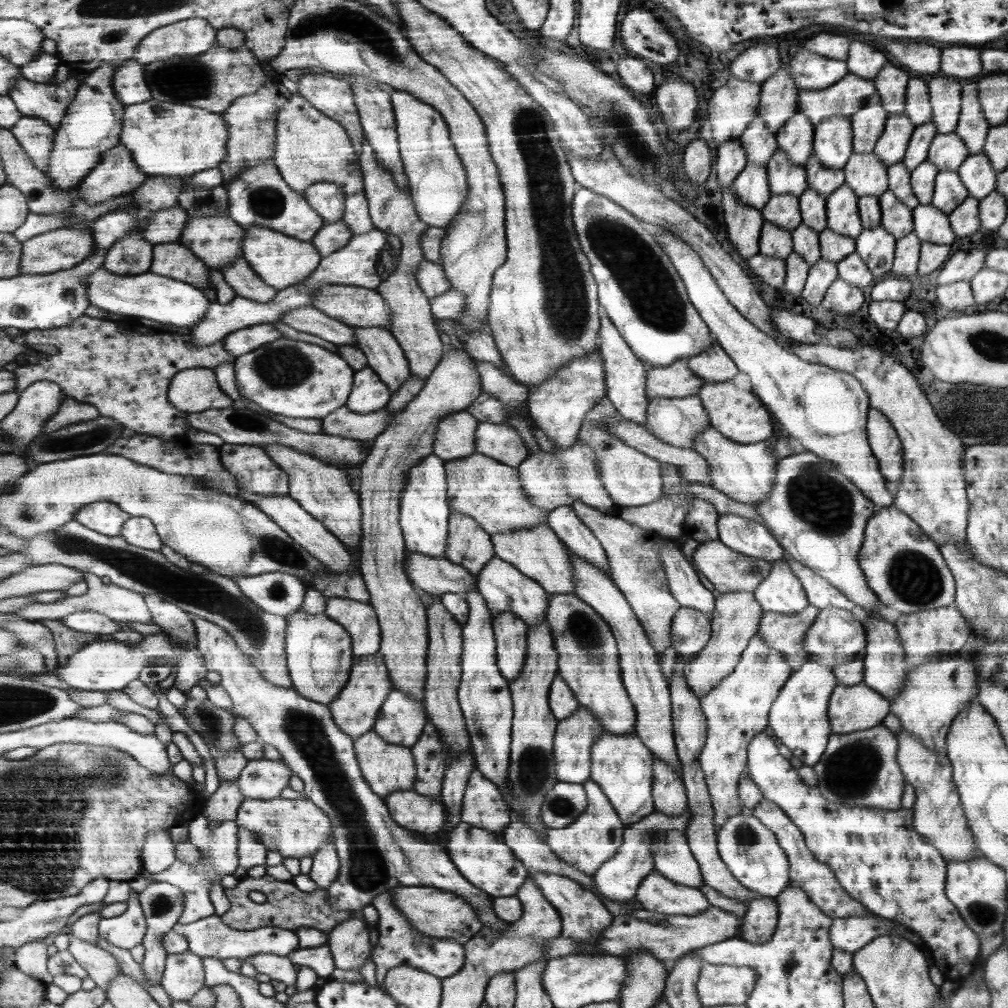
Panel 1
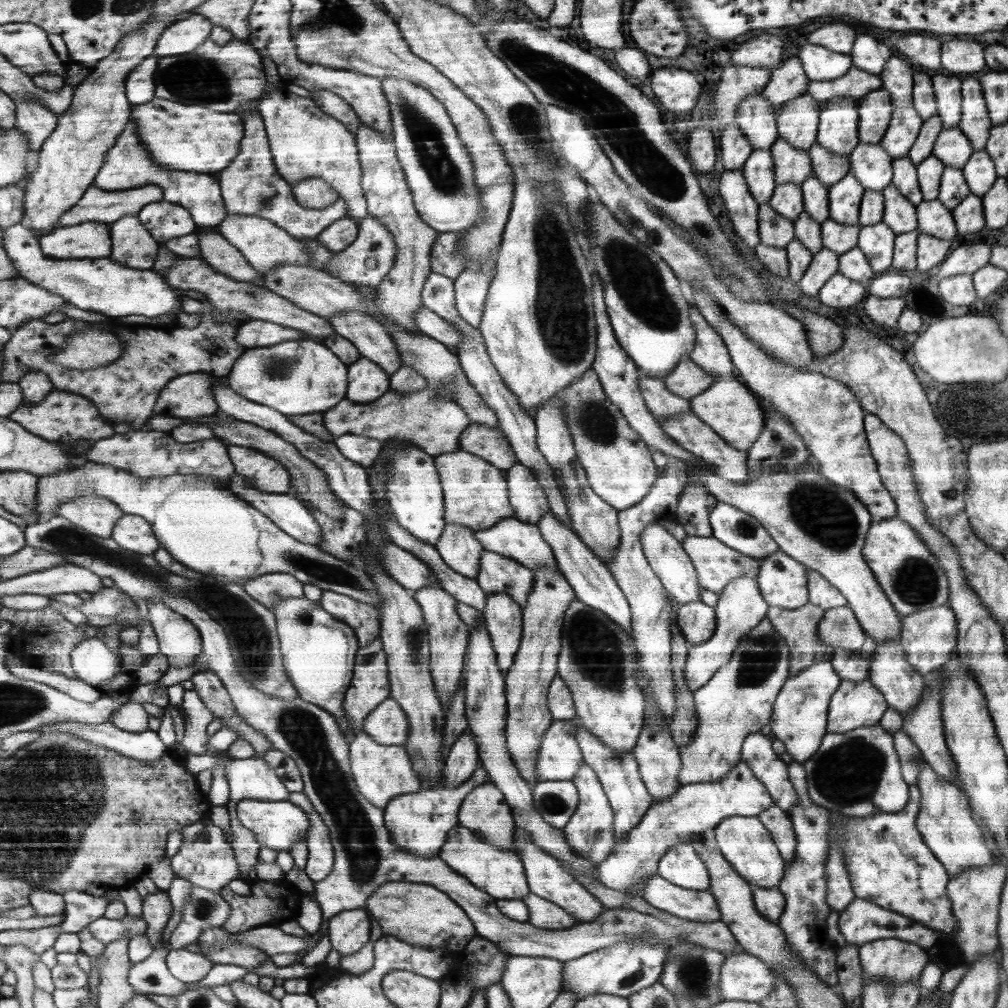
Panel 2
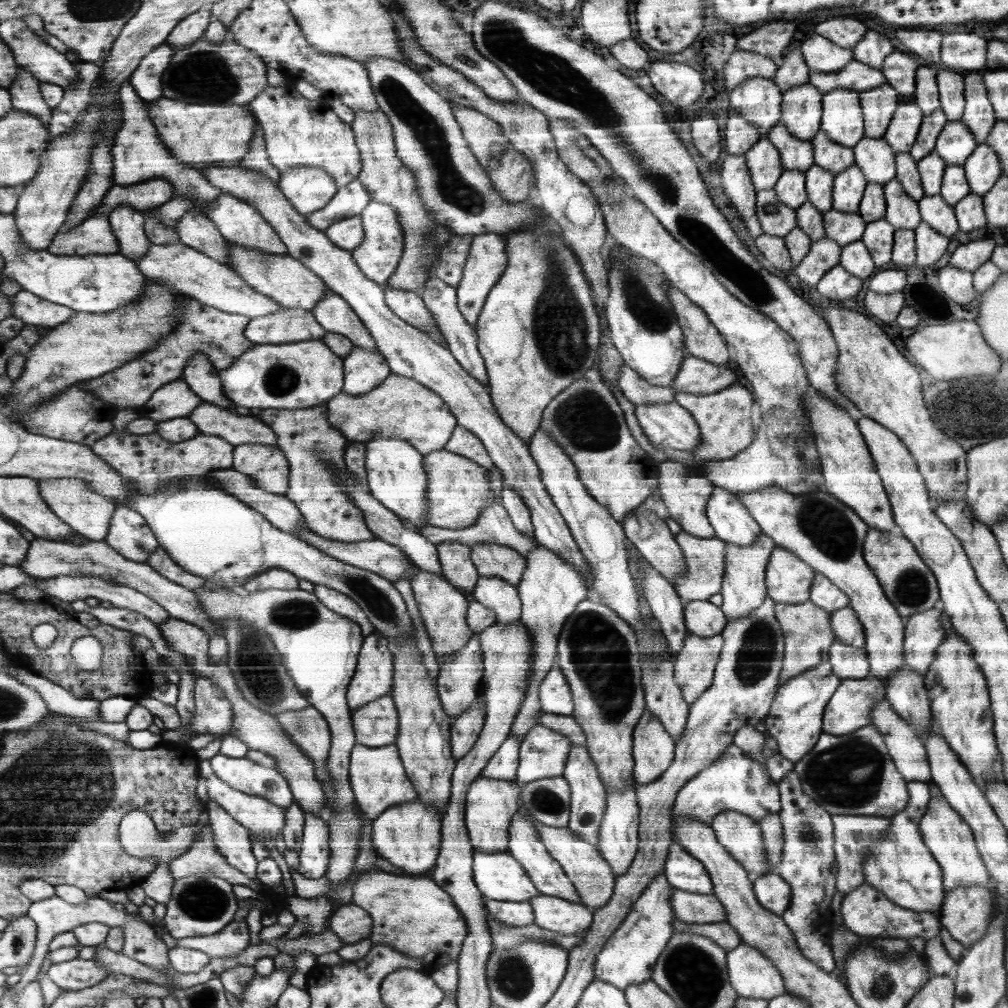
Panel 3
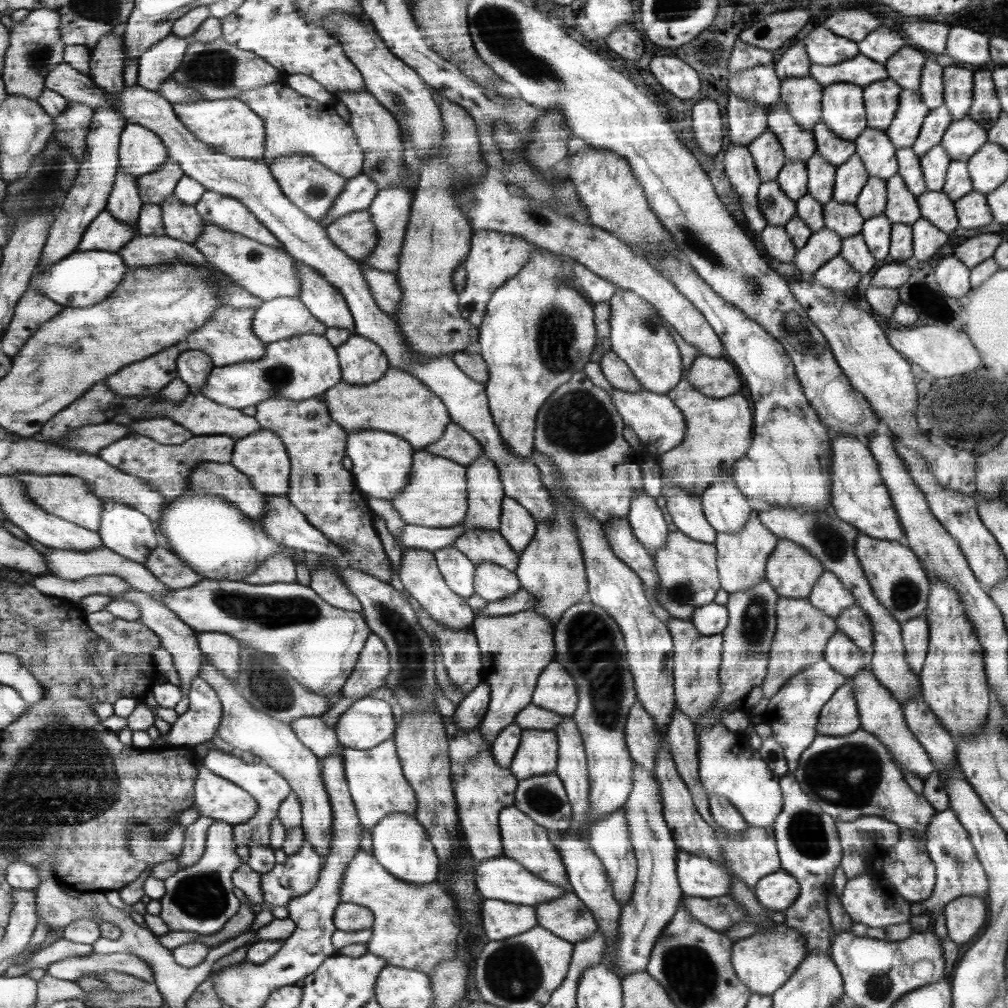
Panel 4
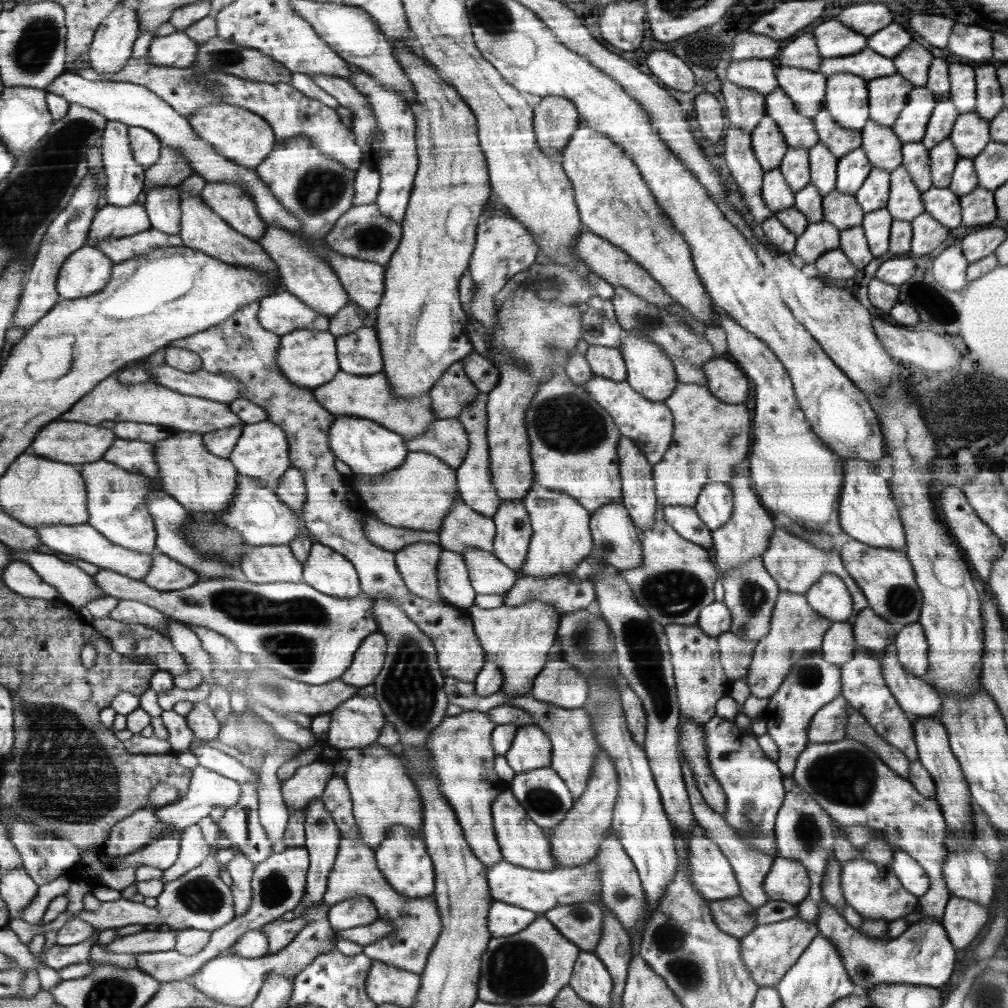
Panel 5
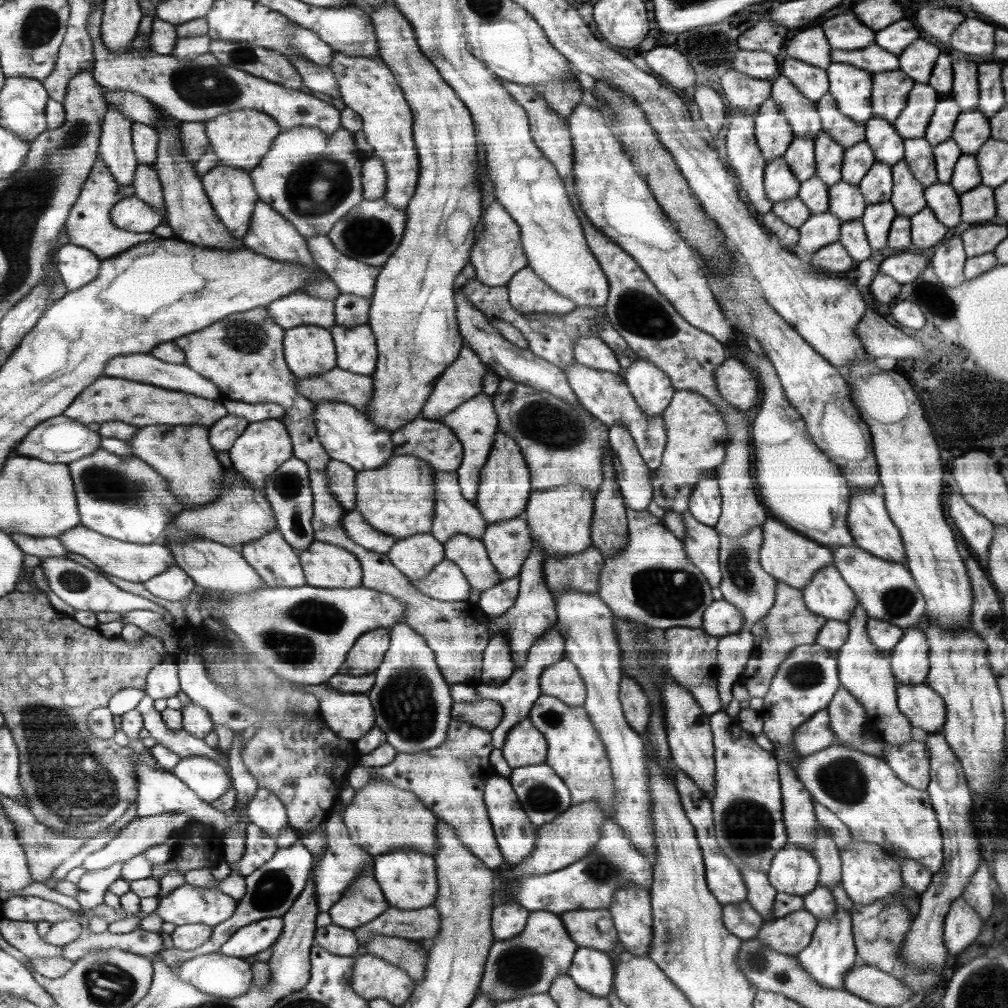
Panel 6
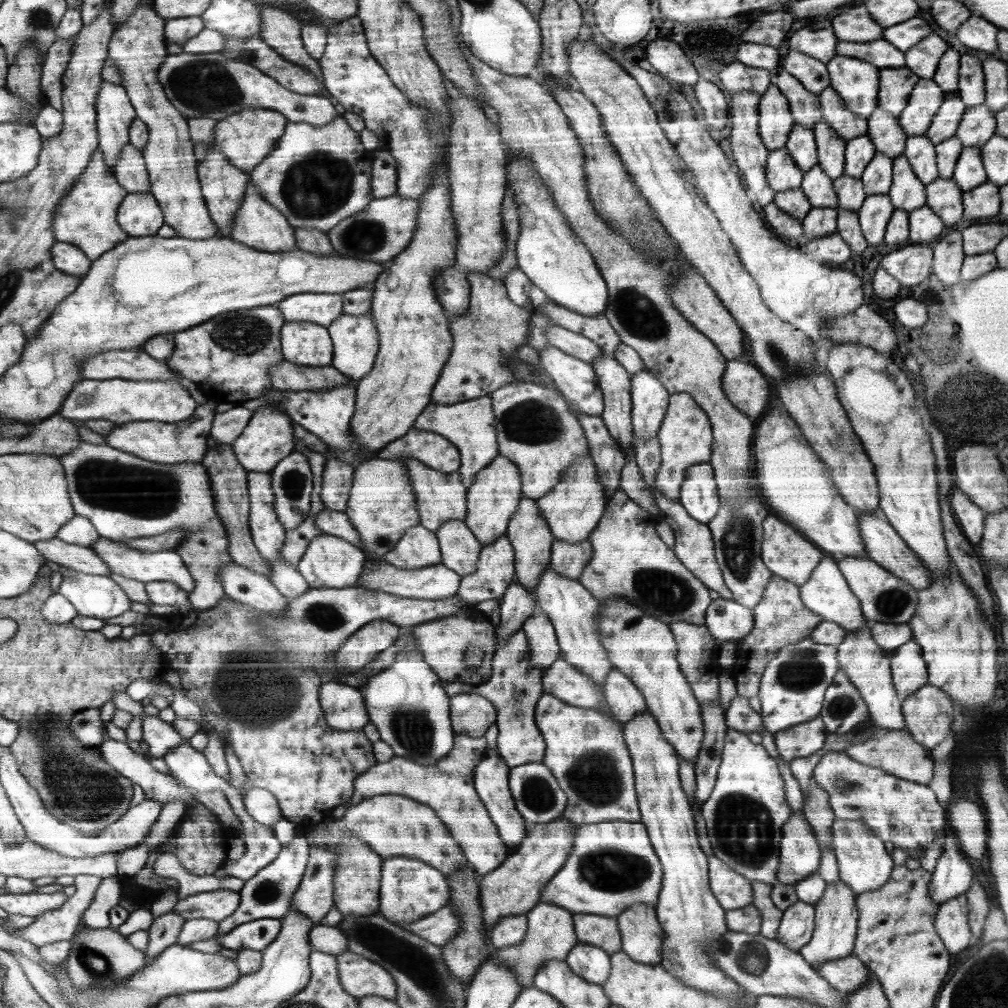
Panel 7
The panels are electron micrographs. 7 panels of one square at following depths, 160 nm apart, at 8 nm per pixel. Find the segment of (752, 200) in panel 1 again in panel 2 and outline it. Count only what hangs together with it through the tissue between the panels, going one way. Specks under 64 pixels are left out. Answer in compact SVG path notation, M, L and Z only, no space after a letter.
M756 149L741 168L750 194L756 202L769 203L778 183L775 181L774 159L770 149Z

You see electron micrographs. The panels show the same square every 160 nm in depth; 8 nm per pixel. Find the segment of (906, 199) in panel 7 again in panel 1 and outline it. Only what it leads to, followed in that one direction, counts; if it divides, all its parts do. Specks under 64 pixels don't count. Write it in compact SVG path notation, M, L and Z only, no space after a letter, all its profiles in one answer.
M890 191L879 196L881 208L881 226L897 240L913 231L912 209L908 208L899 198Z

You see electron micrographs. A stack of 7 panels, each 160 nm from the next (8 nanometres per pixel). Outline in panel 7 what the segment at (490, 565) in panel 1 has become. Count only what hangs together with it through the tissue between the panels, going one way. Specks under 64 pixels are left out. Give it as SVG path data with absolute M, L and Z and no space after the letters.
M400 458L407 464L408 472L411 472L411 486L414 486L415 494L418 495L418 509L420 510L420 524L428 530L437 531L442 524L451 520L461 520L466 523L467 516L467 493L468 489L463 485L462 476L455 473L443 473L433 470L426 463L419 462L415 458Z

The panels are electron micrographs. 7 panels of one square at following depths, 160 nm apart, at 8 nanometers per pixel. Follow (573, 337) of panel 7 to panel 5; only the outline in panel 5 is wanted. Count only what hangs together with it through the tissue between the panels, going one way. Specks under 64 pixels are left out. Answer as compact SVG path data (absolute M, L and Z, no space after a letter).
M589 345L584 352L584 358L594 375L615 381L626 379L627 369L618 349Z

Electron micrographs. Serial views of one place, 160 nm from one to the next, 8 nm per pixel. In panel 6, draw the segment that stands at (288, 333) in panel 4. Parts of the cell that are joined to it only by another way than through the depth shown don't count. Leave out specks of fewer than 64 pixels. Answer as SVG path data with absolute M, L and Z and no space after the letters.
M300 290L280 297L266 306L268 314L284 330L301 325L315 325L330 330L336 325L335 301L317 297Z

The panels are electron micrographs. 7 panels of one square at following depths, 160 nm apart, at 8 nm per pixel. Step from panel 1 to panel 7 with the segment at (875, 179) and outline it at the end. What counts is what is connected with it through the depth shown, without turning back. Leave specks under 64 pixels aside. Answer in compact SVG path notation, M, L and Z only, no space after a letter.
M876 107L867 118L867 136L872 139L878 153L895 159L905 151L907 136L900 128L898 117Z

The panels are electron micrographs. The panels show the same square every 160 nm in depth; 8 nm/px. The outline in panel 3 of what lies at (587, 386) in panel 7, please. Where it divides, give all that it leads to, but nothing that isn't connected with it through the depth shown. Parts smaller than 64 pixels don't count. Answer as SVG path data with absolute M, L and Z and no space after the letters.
M674 402L635 405L634 414L652 445L676 450L694 450L702 444L702 433L696 418Z

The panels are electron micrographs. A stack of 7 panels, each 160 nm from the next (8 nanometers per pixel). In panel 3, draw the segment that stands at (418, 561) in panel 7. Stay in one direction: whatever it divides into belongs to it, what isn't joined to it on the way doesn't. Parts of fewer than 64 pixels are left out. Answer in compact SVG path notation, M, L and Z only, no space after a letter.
M420 569L411 580L414 598L417 602L420 615L422 615L425 629L431 638L431 645L436 654L439 666L446 665L451 661L454 654L463 650L467 642L475 636L476 632L467 623L467 611L470 609L470 600L466 594L456 589L447 581L433 572Z

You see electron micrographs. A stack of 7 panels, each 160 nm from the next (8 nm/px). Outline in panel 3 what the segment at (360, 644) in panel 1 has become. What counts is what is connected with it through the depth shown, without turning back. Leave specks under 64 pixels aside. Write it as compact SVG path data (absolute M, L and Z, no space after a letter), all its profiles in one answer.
M315 585L313 593L319 597L324 606L329 607L336 614L359 623L365 636L376 632L368 616L363 612L363 608L355 599L351 599L348 595L334 590L332 587L322 585Z

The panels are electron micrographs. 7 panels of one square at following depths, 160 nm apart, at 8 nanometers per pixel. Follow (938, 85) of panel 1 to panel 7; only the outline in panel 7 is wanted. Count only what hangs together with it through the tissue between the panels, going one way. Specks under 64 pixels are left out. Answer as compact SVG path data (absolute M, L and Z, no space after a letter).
M963 54L960 59L957 92L967 107L985 102L985 76L980 58Z

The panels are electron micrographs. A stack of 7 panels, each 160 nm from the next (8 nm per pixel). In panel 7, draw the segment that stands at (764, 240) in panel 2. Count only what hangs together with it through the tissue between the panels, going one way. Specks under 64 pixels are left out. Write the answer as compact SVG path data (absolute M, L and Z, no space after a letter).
M783 147L772 149L767 156L767 183L774 192L802 186L803 169Z

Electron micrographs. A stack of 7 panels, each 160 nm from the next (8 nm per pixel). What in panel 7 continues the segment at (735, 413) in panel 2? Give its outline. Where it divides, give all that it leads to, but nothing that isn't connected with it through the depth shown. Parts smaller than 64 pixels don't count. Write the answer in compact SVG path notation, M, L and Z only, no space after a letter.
M679 393L670 397L670 405L663 424L660 425L657 437L662 456L660 471L656 476L653 487L666 495L666 498L678 501L684 481L687 480L692 466L708 463L713 446L711 422L706 412L696 404L689 393Z

